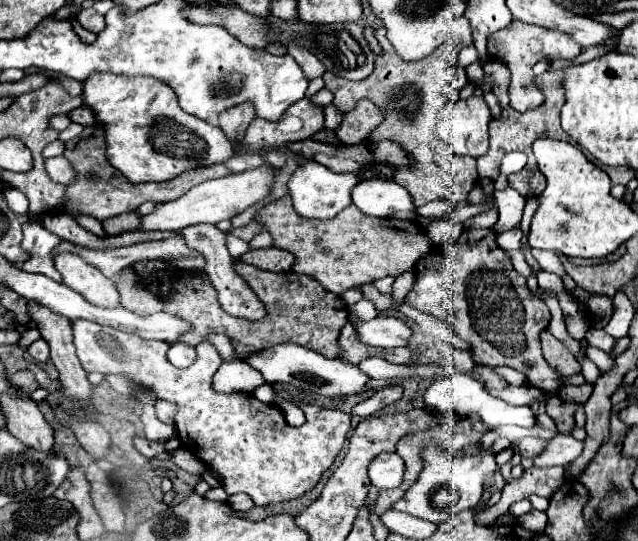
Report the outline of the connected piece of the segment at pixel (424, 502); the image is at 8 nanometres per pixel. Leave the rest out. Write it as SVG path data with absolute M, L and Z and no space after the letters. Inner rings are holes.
M427 443L421 451L421 461L423 461L423 471L421 471L419 479L407 489L403 503L395 503L393 509L421 517L421 519L427 519L431 523L445 521L447 517L451 517L457 511L465 511L465 509L475 507L483 497L485 481L489 477L493 477L493 473L497 471L495 453L491 449L479 449L475 455L467 453L467 451L459 451L457 455L449 455L441 443ZM441 485L449 485L453 489L453 493L457 495L455 503L445 507L445 509L439 509L433 503L433 495L439 491Z

